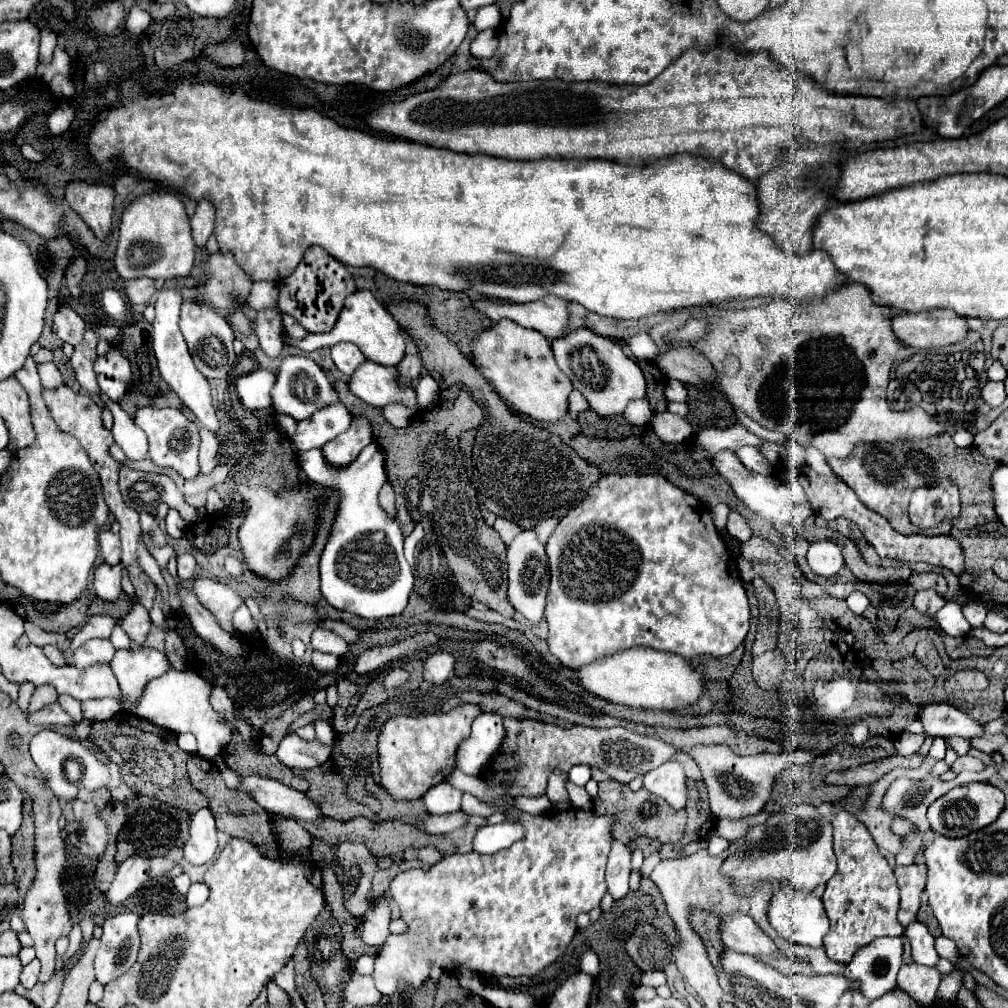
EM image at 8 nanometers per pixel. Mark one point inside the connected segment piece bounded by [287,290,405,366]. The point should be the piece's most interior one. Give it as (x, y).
(363, 321)

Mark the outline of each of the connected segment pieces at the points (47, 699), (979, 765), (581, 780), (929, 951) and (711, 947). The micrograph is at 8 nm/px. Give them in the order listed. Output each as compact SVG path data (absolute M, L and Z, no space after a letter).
M43 684L31 696L29 710L39 710L43 704L51 704L51 702L57 702L57 690L53 686L49 686L49 684Z
M961 756L961 758L957 758L957 762L951 766L951 770L955 772L955 774L959 774L959 772L963 772L963 770L975 770L975 772L979 772L979 770L983 770L985 768L985 764L979 760L979 758L973 758L973 756Z
M577 764L569 770L569 780L577 786L585 786L589 782L589 778L591 778L591 768L585 764Z
M915 920L913 924L909 924L909 928L905 928L905 934L911 940L911 954L915 962L925 964L925 966L935 966L939 962L941 956L937 954L933 946L933 936L929 934L923 922Z
M697 912L693 916L693 928L695 932L703 938L707 952L709 952L709 960L715 968L723 968L721 964L721 954L725 950L725 944L721 940L721 928L719 928L719 920L715 916L711 916L711 912Z

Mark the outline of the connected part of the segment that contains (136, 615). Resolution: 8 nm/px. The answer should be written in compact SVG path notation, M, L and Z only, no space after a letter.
M135 604L129 614L115 620L120 621L121 628L129 634L129 638L137 646L141 646L147 640L147 634L149 634L149 628L151 628L151 618L149 618L147 610L141 604Z

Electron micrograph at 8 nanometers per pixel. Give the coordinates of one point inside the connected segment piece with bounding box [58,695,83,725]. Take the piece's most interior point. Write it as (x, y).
(72, 706)

